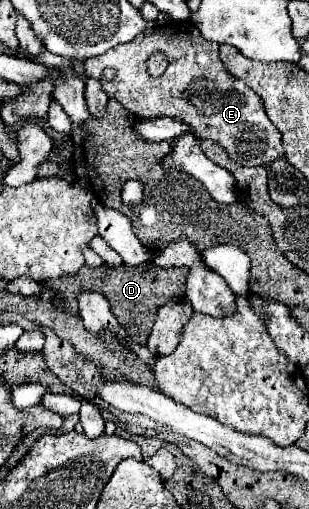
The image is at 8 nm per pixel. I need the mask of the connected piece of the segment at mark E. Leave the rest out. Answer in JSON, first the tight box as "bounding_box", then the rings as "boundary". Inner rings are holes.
{"bounding_box":[84,20,284,166],"boundary":[[[190,20],[168,22],[164,26],[156,26],[150,34],[140,34],[132,42],[118,44],[116,48],[110,48],[102,56],[90,58],[84,64],[86,66],[84,72],[86,72],[86,76],[100,80],[108,98],[118,100],[124,106],[124,110],[136,114],[138,118],[170,116],[176,120],[184,120],[188,124],[188,128],[192,128],[192,134],[196,138],[214,140],[216,144],[220,144],[226,150],[226,154],[232,158],[232,162],[244,164],[244,166],[268,166],[272,160],[284,156],[282,136],[276,130],[276,126],[268,120],[260,96],[252,88],[244,86],[238,78],[234,78],[224,68],[222,60],[218,58],[218,48],[220,46],[216,42],[204,40],[204,36],[200,36],[200,30],[196,28],[194,22],[190,22]],[[154,52],[164,52],[168,58],[168,68],[158,78],[152,78],[146,68],[146,62]]]}

